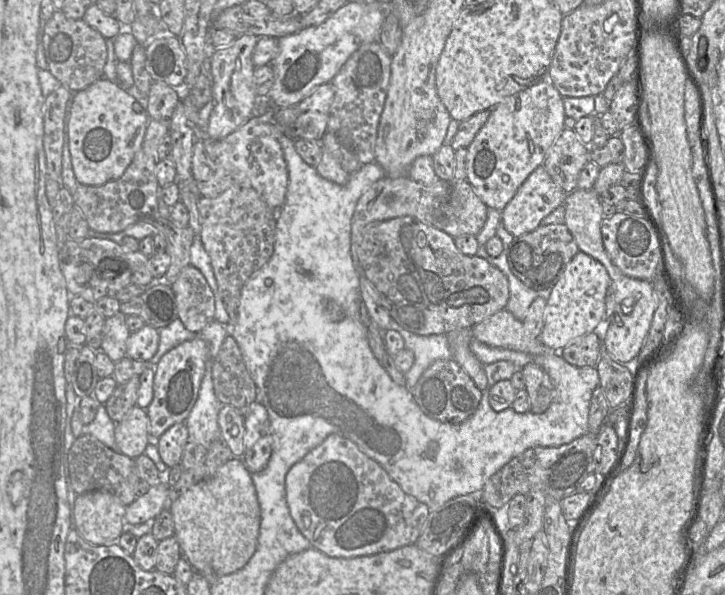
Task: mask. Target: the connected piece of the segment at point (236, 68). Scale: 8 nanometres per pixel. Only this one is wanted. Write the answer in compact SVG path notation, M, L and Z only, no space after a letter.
M241 35L229 46L216 48L212 56L212 100L215 107L210 114L206 131L210 139L221 140L229 136L253 116L257 93L254 83L256 67L252 55L258 40L259 37L255 35Z

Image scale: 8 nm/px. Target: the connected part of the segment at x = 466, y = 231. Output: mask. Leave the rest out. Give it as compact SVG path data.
M467 180L451 182L445 216L441 218L441 229L458 238L463 235L477 236L488 217L487 205L477 196Z

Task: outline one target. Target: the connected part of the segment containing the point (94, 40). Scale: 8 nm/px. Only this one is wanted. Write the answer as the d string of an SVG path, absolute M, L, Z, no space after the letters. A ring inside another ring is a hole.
M56 10L46 22L42 38L48 70L71 92L85 89L103 77L107 61L105 40L83 19L68 18L62 10Z

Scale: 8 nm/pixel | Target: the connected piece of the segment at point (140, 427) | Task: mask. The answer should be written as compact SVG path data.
M133 406L124 418L115 423L115 441L121 453L136 459L144 453L148 442L148 415L146 409Z

